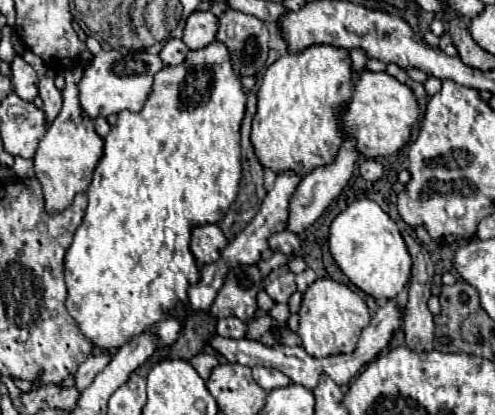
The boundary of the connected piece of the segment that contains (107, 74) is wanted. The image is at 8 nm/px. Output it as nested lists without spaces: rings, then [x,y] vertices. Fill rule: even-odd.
[[[101,50],[85,68],[85,74],[79,82],[79,98],[85,116],[97,118],[117,114],[121,110],[143,110],[145,100],[153,90],[153,76],[163,68],[165,64],[157,54],[131,52],[129,56],[125,56],[119,50]]]

